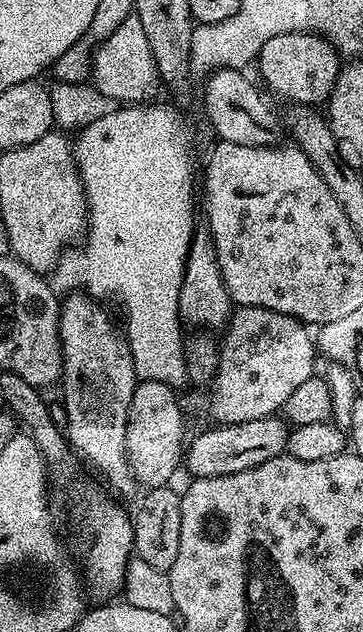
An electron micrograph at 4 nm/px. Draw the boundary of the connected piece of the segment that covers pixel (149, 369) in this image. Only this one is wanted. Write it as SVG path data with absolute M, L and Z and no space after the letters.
M153 104L150 108L127 108L120 106L113 114L104 115L80 129L76 133L73 144L73 158L77 161L77 172L85 187L85 207L87 209L87 235L84 237L85 253L82 256L62 255L57 267L51 273L54 292L66 293L68 290L84 290L98 302L113 299L121 303L125 311L124 331L127 333L127 350L133 355L133 369L137 372L138 381L155 380L169 384L174 390L190 383L185 369L185 340L181 336L183 321L179 312L179 290L185 273L185 263L189 247L193 241L195 225L193 225L193 164L189 161L189 136L185 133L185 124L176 112L176 107L168 108L165 104Z

